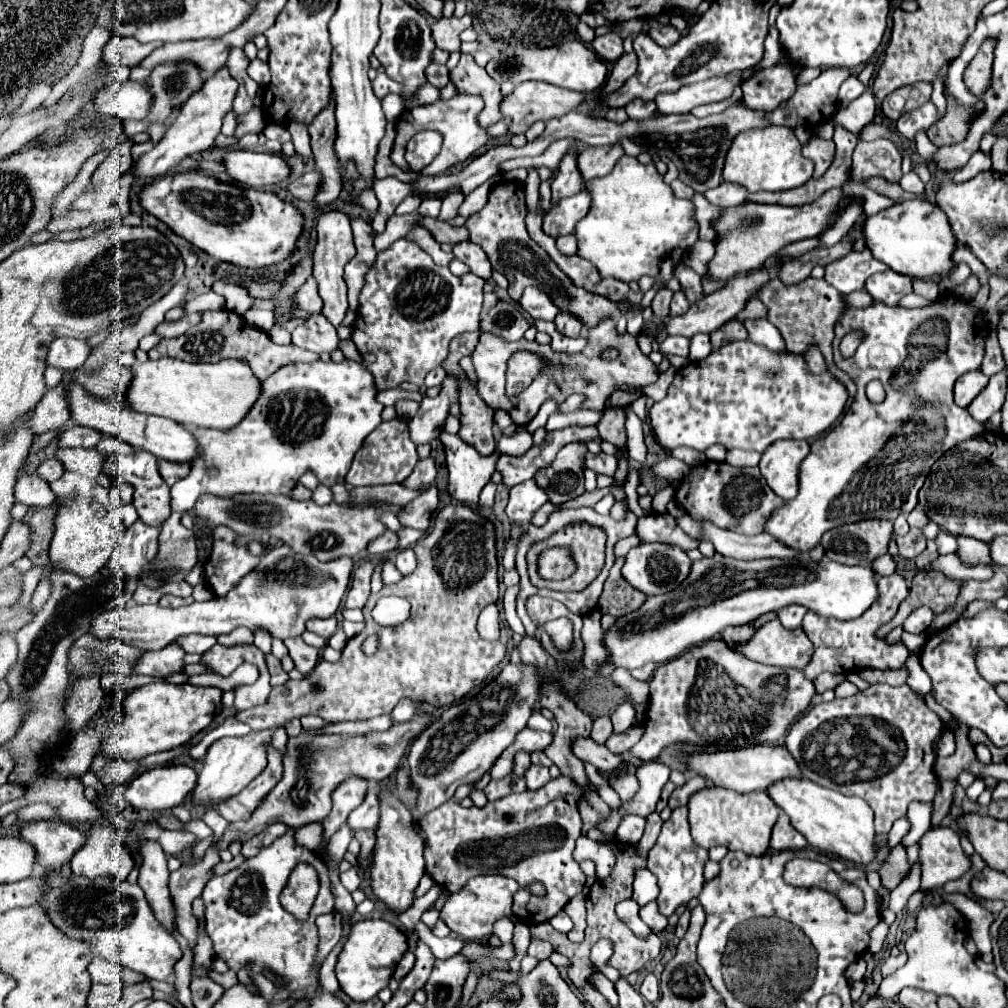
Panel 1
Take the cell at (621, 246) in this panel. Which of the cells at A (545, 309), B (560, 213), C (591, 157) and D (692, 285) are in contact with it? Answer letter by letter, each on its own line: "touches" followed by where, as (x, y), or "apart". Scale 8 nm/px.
A: apart
B: touches (588, 209)
C: touches (609, 172)
D: touches (673, 269)

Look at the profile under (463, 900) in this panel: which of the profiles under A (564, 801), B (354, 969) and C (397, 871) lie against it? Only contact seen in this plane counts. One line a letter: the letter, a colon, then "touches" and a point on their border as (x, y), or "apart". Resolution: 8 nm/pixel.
A: touches (502, 876)
B: apart
C: apart

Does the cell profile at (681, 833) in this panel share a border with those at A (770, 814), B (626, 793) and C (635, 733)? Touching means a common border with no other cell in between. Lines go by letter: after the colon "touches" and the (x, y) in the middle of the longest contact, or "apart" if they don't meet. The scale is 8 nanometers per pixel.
A: touches (690, 831)
B: apart
C: apart

